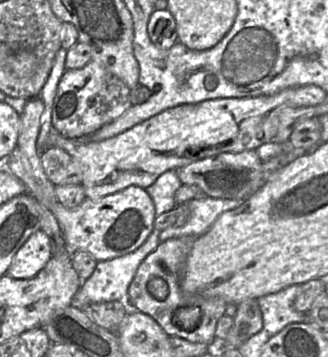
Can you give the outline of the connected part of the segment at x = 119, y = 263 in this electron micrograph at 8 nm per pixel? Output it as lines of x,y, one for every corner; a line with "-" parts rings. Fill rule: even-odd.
153,229
146,241
138,249
131,253
111,260
97,262
92,275
82,282
78,292
74,295
71,305
80,310
83,306
88,304
110,301
119,301
126,305
129,285
139,266
147,258
147,256
154,252
159,244
162,243
159,241
160,232
161,231

